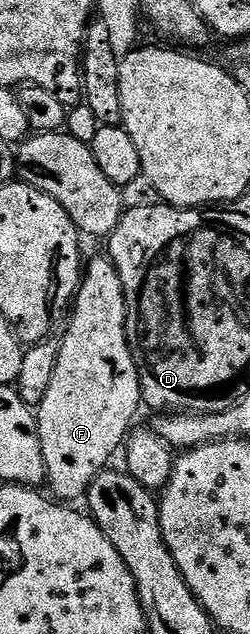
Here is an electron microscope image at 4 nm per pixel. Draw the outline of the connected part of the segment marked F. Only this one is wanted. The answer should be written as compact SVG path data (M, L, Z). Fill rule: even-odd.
M107 257L101 259L87 260L86 266L82 271L79 288L74 296L74 302L70 307L70 316L72 320L68 323L64 335L60 339L60 352L58 353L58 365L54 365L54 377L50 380L50 389L46 389L46 397L42 397L42 401L38 404L38 422L40 425L40 444L42 445L42 457L44 464L48 470L47 486L52 486L51 494L60 501L76 501L72 499L83 500L88 494L88 485L92 479L100 471L105 470L109 466L108 463L112 459L112 454L116 450L125 446L126 440L133 430L132 418L136 415L136 410L141 410L142 400L140 397L140 374L136 368L136 362L132 356L132 350L128 344L128 334L126 333L126 301L124 300L124 290L122 289L122 281L118 277L115 265L112 260Z

